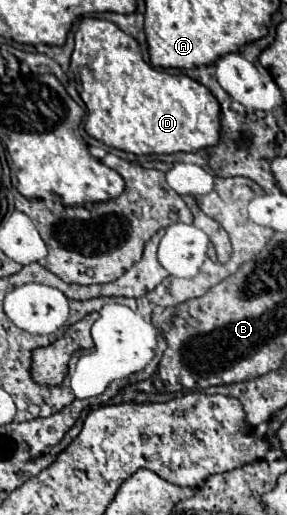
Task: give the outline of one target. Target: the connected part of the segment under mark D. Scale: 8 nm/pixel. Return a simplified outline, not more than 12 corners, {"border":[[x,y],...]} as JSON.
{"border":[[80,21],[84,129],[134,155],[206,149],[220,103],[144,63],[112,21]]}

